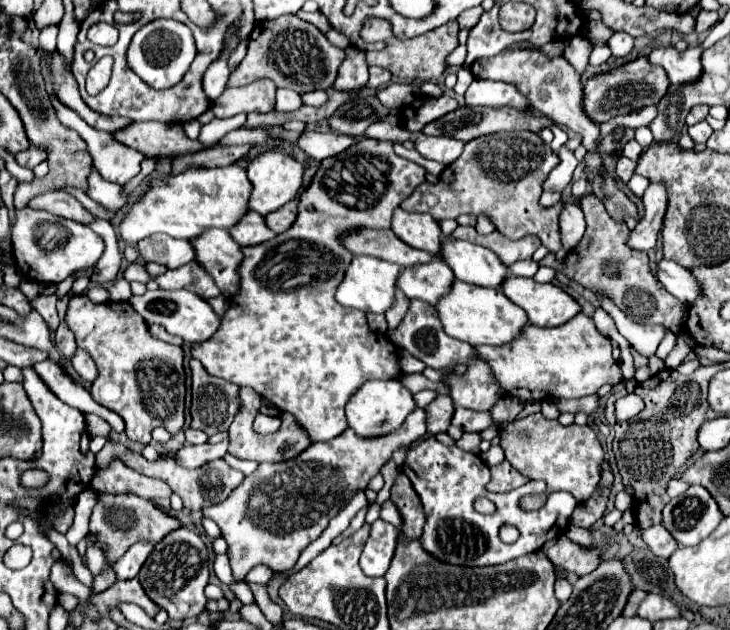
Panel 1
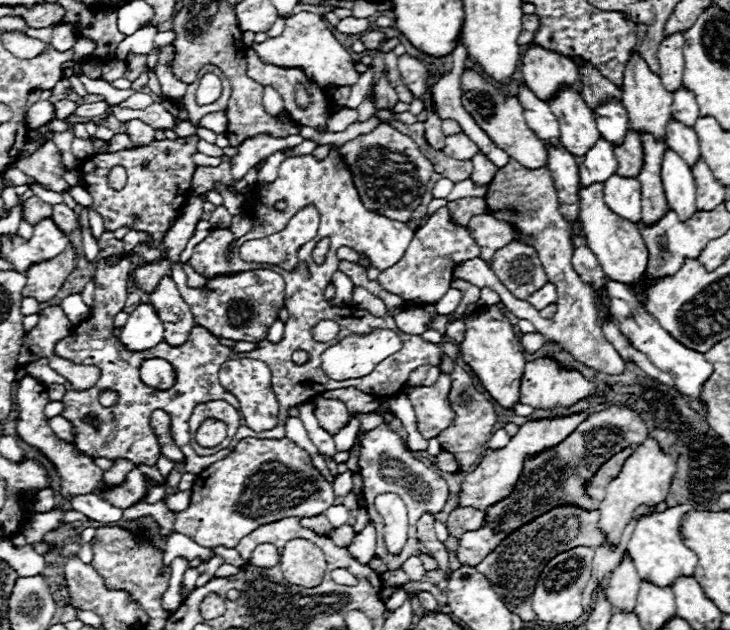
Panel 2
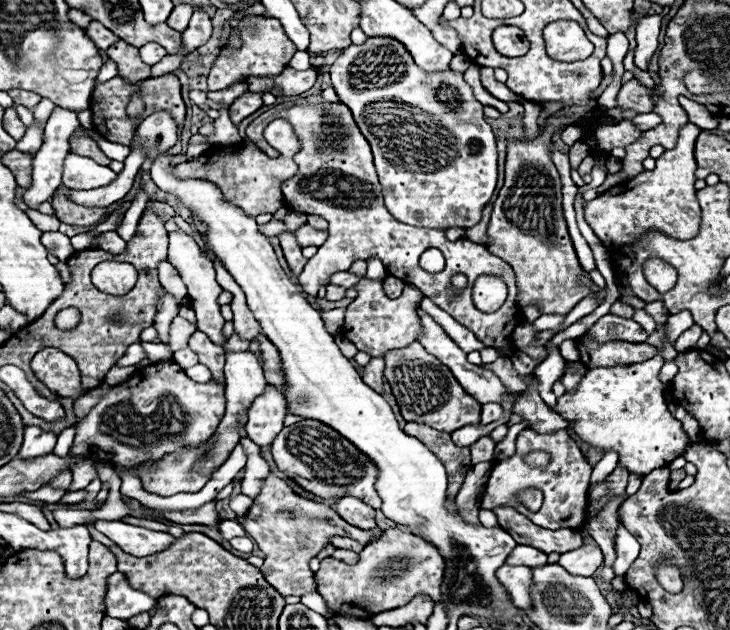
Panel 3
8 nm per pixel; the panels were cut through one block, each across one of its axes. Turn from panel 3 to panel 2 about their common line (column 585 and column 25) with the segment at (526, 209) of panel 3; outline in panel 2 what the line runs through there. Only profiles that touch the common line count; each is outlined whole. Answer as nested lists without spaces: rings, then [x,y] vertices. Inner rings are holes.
[[[68,244],[62,254],[46,260],[44,264],[32,264],[26,270],[28,282],[22,290],[24,298],[34,298],[36,302],[46,302],[58,294],[66,278],[76,270],[78,248]]]

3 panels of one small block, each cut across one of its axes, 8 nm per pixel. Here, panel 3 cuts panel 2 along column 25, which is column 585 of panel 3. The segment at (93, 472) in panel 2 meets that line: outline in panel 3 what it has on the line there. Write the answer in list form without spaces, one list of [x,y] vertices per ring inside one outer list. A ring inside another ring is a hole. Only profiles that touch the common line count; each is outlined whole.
[[[658,348],[656,356],[642,364],[588,370],[578,392],[558,398],[554,410],[566,420],[572,420],[576,434],[584,442],[600,448],[602,452],[616,450],[620,454],[620,464],[628,468],[628,472],[648,474],[656,468],[664,468],[682,456],[692,440],[666,406],[664,386],[658,376],[662,364],[664,358]]]

